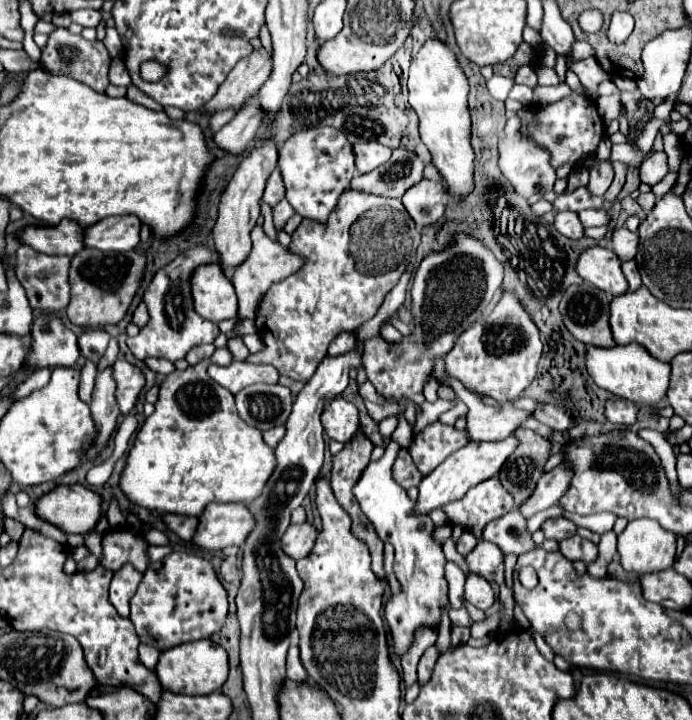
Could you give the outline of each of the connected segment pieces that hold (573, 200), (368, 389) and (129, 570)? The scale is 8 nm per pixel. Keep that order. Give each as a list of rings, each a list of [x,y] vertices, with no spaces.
[[[580,187],[571,194],[561,195],[555,199],[553,209],[557,211],[571,210],[578,213],[587,208],[600,210],[603,204],[603,197],[592,196],[585,187]]]
[[[365,381],[363,385],[359,385],[359,393],[361,393],[361,397],[365,397],[365,399],[369,399],[369,401],[373,401],[373,403],[385,403],[385,399],[375,391],[375,387],[369,383],[369,381]]]
[[[123,565],[123,569],[115,571],[109,591],[109,601],[119,611],[119,615],[129,617],[129,601],[137,591],[137,585],[141,583],[143,573],[139,573],[133,565]]]

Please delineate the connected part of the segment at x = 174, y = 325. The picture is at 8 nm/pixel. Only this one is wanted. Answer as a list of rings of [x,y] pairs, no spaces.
[[[211,243],[195,245],[195,247],[179,253],[169,265],[161,267],[153,275],[149,287],[143,293],[143,301],[149,309],[149,321],[139,331],[137,337],[127,339],[127,345],[137,359],[147,359],[147,357],[161,357],[161,359],[169,359],[169,361],[185,359],[185,355],[189,353],[191,347],[203,345],[203,343],[213,343],[217,339],[219,327],[195,313],[193,297],[191,297],[193,271],[197,269],[197,265],[207,265],[207,263],[215,263],[215,261],[219,261],[219,255],[215,255],[215,249],[211,247]]]

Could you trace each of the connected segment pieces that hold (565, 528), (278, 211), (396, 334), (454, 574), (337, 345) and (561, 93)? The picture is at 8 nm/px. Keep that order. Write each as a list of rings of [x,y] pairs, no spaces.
[[[557,517],[557,519],[547,519],[543,525],[541,525],[541,531],[545,533],[547,539],[555,539],[555,541],[561,541],[561,539],[567,539],[571,535],[575,535],[575,523],[571,523],[569,519],[565,517]]]
[[[283,199],[283,201],[281,201],[273,211],[275,211],[275,227],[277,227],[277,231],[283,229],[285,221],[287,221],[291,215],[295,215],[295,209],[289,205],[287,199]]]
[[[383,323],[380,329],[380,335],[391,343],[399,343],[401,341],[403,335],[390,323]]]
[[[447,561],[447,565],[445,565],[445,579],[449,583],[449,601],[451,601],[451,607],[455,607],[455,609],[463,607],[465,571],[457,563]]]
[[[341,333],[331,345],[329,345],[329,355],[337,357],[337,353],[347,353],[355,347],[355,335],[353,333]]]
[[[557,85],[557,87],[537,87],[535,89],[535,103],[553,103],[569,95],[569,85]]]

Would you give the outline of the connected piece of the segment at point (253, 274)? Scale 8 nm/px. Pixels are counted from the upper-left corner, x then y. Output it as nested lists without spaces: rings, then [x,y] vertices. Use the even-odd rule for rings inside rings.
[[[255,225],[255,229],[251,231],[251,241],[253,241],[253,249],[247,257],[247,261],[243,261],[243,265],[237,265],[235,271],[233,271],[233,285],[235,285],[235,291],[237,291],[237,297],[239,297],[239,321],[235,325],[239,325],[243,319],[251,319],[255,317],[257,313],[257,307],[259,307],[259,301],[263,299],[263,295],[267,293],[267,289],[281,281],[283,277],[289,277],[291,273],[299,271],[299,267],[303,265],[303,257],[299,255],[293,255],[293,253],[287,253],[285,247],[279,245],[279,241],[271,241],[261,225]]]

